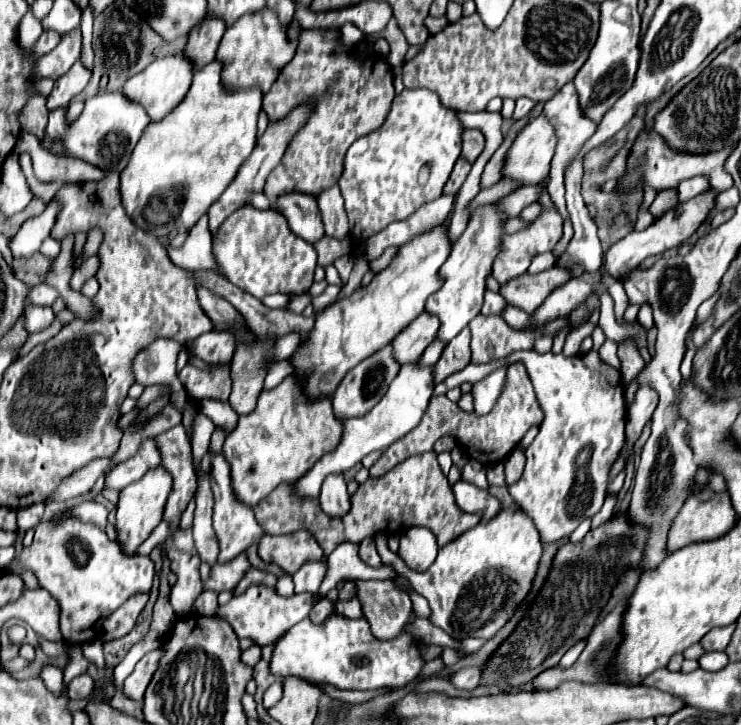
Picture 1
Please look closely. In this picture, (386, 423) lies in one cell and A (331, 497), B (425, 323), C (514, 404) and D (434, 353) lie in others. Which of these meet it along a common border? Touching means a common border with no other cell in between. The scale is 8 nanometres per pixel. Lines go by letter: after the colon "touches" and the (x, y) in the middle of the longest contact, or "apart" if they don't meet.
A: touches (324, 479)
B: touches (410, 362)
C: touches (414, 427)
D: touches (425, 364)

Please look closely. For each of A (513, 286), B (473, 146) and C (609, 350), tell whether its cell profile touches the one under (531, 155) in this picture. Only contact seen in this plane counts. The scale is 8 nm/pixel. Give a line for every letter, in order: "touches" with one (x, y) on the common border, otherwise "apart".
A: apart
B: apart
C: apart

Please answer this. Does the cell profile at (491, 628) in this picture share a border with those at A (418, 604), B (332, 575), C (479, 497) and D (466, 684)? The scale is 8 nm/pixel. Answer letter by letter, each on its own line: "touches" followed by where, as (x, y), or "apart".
A: touches (424, 598)
B: touches (393, 568)
C: touches (494, 515)
D: apart

